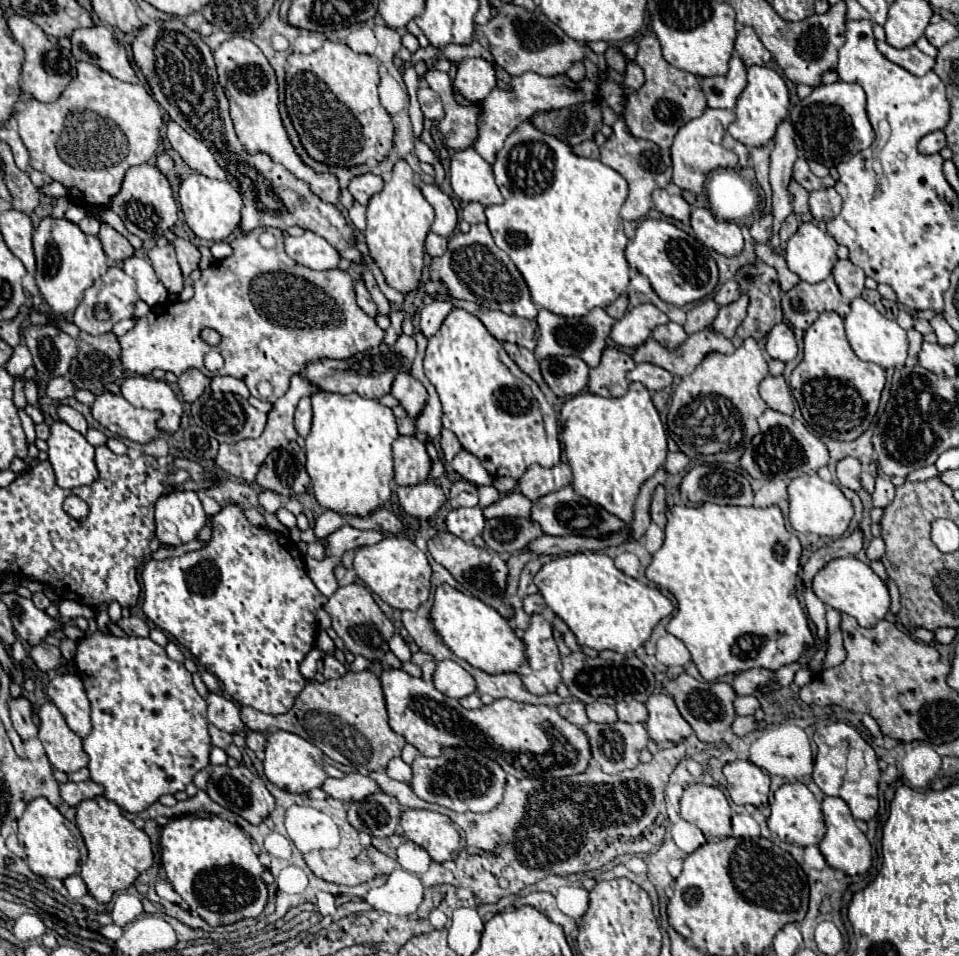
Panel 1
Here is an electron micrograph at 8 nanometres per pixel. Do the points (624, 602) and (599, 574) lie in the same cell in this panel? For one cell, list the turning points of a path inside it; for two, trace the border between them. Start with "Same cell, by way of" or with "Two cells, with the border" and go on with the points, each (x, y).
Same cell, by way of (622, 598)

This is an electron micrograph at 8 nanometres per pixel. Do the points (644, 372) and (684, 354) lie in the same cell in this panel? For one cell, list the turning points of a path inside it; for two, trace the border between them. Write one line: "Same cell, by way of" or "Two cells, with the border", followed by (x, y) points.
Two cells, with the border (636, 364), (642, 362), (653, 363), (653, 365), (658, 365), (669, 371), (676, 379)

